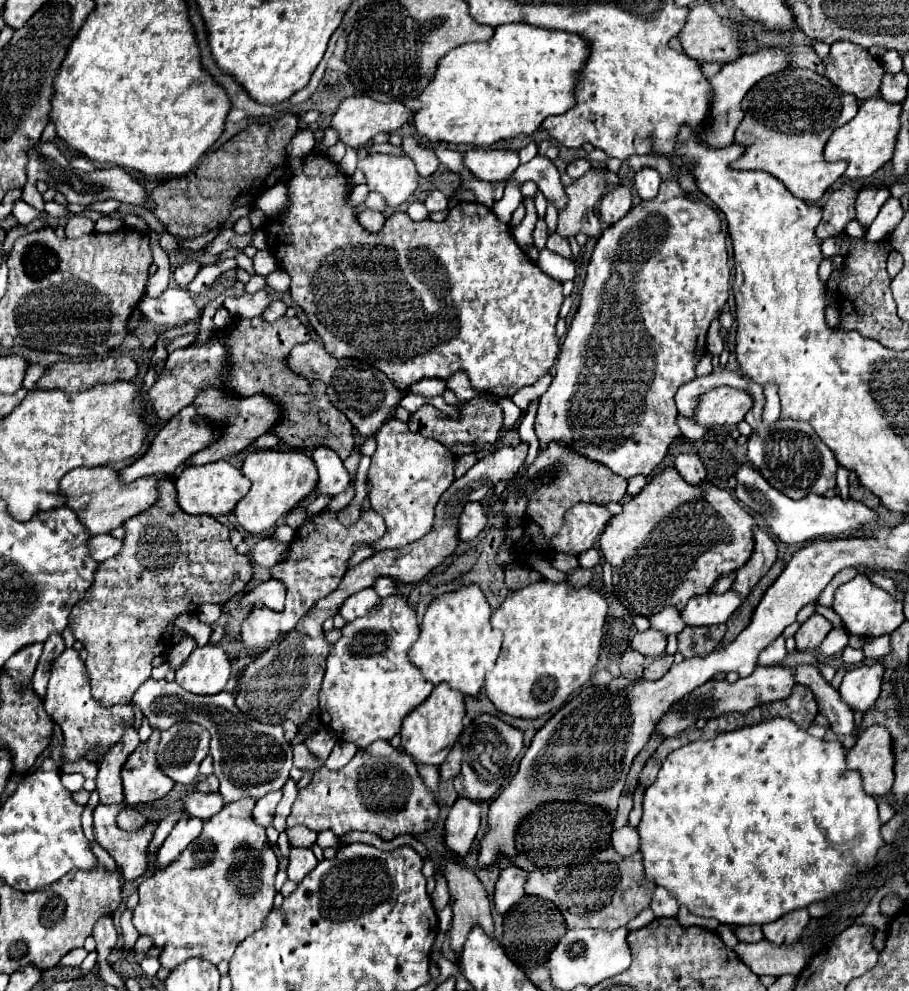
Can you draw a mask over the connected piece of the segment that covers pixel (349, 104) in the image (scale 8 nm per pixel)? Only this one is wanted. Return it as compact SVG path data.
M363 94L363 96L351 96L341 102L339 110L331 118L331 128L335 128L339 132L341 142L345 142L347 146L359 148L359 146L365 146L379 132L387 132L387 134L395 132L409 120L409 116L411 116L411 110L401 102L385 104L385 102L377 102Z

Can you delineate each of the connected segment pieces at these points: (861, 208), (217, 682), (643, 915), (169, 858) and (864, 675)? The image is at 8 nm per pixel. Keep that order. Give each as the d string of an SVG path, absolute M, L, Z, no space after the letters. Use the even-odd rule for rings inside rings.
M885 184L863 186L859 192L859 198L857 198L857 220L861 224L869 226L889 196L891 196L891 192Z
M219 644L195 648L187 662L175 672L175 682L191 694L223 692L231 676L231 664Z
M650 908L643 910L636 918L631 920L627 924L627 929L629 931L639 929L647 926L655 919L655 915Z
M181 814L181 818L177 820L177 824L173 826L171 834L167 836L167 840L163 842L159 854L157 854L157 870L161 870L163 866L169 866L173 860L177 860L181 856L181 852L201 834L203 828L203 820L199 820L197 816L191 814Z
M859 664L855 668L851 668L841 682L839 694L841 698L859 712L867 712L875 700L879 698L879 688L881 688L881 676L885 672L883 664L873 664L873 666L865 666Z

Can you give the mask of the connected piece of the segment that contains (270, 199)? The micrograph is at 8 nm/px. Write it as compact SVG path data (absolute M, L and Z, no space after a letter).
M275 184L273 188L265 190L259 196L259 200L255 202L255 206L259 210L263 210L265 216L269 216L269 218L279 216L279 212L287 206L287 186L285 184Z

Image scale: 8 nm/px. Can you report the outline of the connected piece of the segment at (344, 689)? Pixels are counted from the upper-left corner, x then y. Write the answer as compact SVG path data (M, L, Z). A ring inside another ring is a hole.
M403 596L383 598L383 604L379 608L373 608L371 612L367 612L367 616L349 622L343 628L343 638L333 646L327 658L327 672L319 692L317 708L323 726L333 728L339 740L353 742L359 750L365 750L375 740L391 740L395 734L399 734L403 718L411 714L419 704L423 704L433 690L433 684L423 680L421 672L409 660L409 650L415 644L417 636L419 626L415 620L415 610Z

